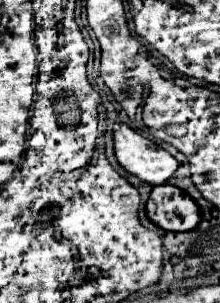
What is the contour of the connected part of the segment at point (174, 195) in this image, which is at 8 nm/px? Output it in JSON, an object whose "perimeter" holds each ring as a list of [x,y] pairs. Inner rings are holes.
{"perimeter":[[[155,186],[147,200],[147,218],[163,230],[187,232],[201,220],[193,198],[177,186]]]}

